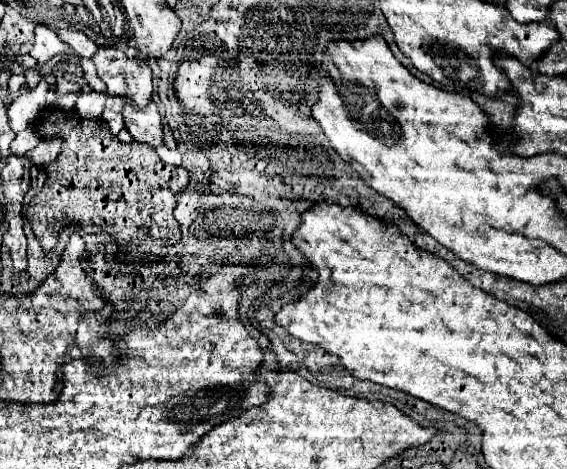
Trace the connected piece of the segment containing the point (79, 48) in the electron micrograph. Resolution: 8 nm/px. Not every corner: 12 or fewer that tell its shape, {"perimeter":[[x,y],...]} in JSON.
{"perimeter":[[62,29],[60,41],[92,59],[96,45],[82,31]]}

